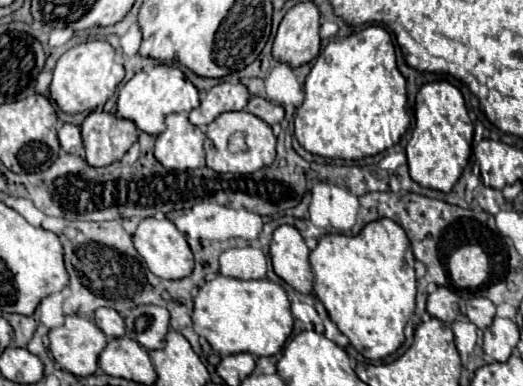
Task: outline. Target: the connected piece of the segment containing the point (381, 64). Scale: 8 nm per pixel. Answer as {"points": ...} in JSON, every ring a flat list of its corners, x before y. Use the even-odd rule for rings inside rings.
{"points":[[368,26,344,40,332,40,320,52,316,64,306,76,304,84,306,98,298,106,294,116,294,136,300,146,316,156,340,158,340,160,360,160,366,156,376,156,386,148,394,146,410,126,406,110,406,80,396,68,396,54,390,34,382,26]]}

